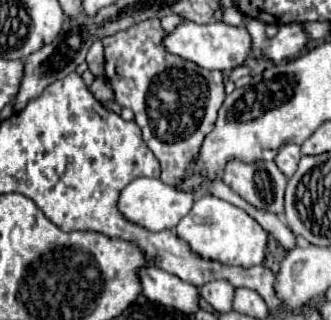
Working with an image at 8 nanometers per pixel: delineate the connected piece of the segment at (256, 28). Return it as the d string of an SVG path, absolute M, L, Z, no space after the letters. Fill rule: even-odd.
M251 18L247 24L247 30L253 38L253 50L251 58L269 58L273 62L281 62L285 58L297 56L309 42L309 34L303 28L303 24L283 24L279 26L279 34L275 38L265 36L265 24L257 18Z

